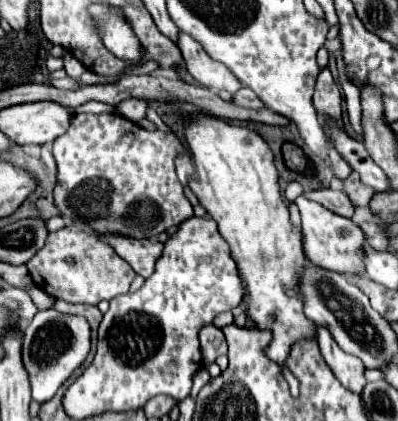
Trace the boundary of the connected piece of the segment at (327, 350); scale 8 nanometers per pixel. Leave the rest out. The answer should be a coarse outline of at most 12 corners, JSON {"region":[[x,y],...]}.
{"region":[[326,328],[316,340],[322,358],[354,394],[366,386],[362,360],[340,350]]}

